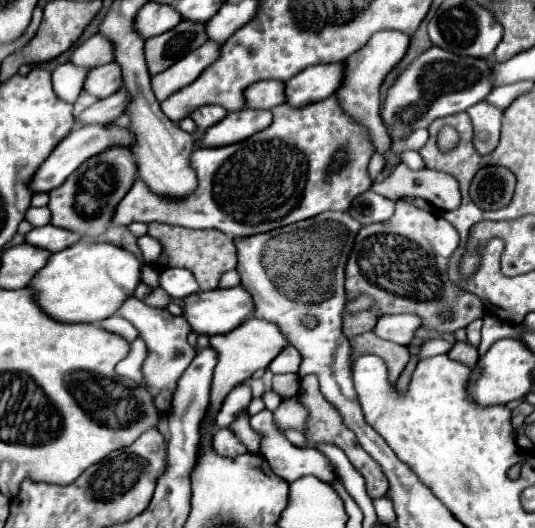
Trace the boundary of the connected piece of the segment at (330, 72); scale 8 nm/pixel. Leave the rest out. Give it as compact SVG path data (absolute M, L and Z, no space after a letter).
M342 62L340 64L318 64L302 70L284 82L286 102L292 108L302 108L322 98L332 96L342 84Z

